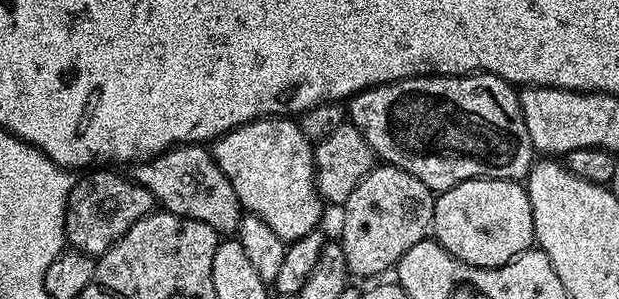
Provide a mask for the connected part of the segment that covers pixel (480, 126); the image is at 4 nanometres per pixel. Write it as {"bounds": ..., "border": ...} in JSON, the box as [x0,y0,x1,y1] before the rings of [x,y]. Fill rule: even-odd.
{"bounds":[349,73,533,192],"border":[[[472,73],[470,75],[417,75],[413,79],[397,79],[393,83],[379,83],[375,87],[367,87],[358,91],[349,100],[349,121],[369,141],[376,156],[384,164],[400,167],[406,173],[411,173],[418,180],[423,181],[431,192],[448,191],[462,179],[514,179],[522,180],[533,166],[533,148],[529,141],[529,129],[525,125],[525,117],[521,113],[519,91],[503,79],[486,73]]]}

